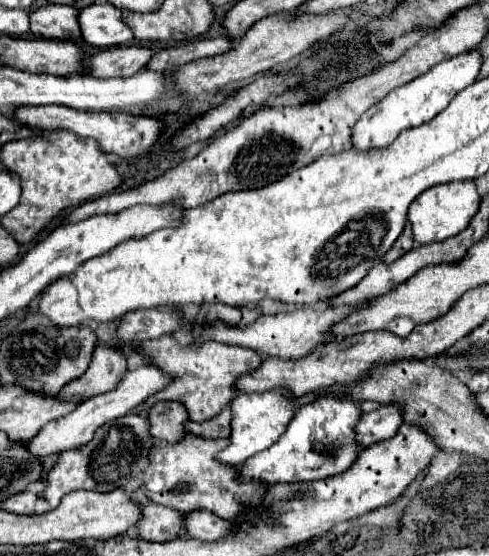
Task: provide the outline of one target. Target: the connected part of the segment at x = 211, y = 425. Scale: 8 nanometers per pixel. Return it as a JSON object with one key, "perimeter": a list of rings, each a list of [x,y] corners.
{"perimeter":[[[223,410],[219,416],[205,422],[187,422],[187,430],[201,438],[229,438],[231,434],[231,410]]]}

